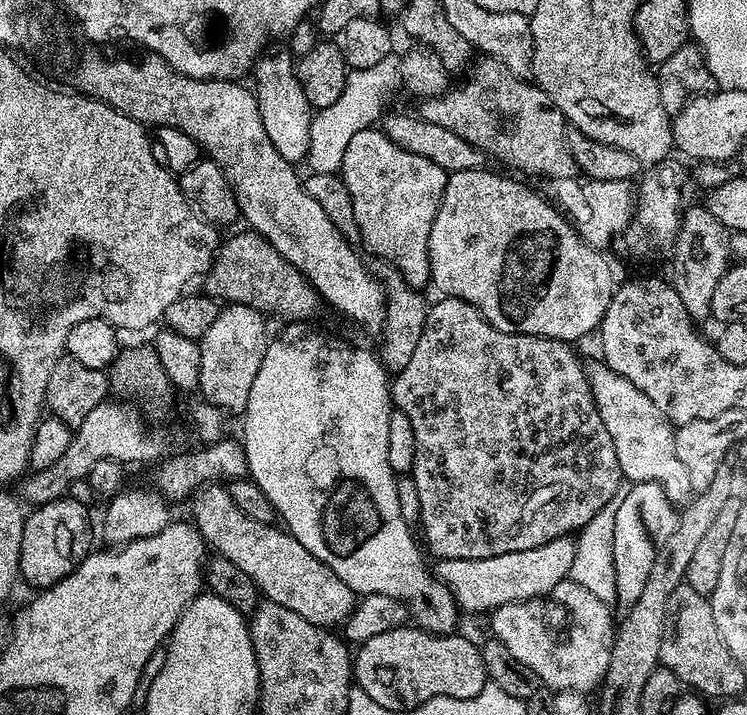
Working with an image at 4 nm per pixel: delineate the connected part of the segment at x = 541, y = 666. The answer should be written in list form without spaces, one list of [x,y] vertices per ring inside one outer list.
[[[571,579],[564,580],[554,590],[550,590],[547,596],[535,596],[533,600],[519,600],[513,604],[504,604],[491,613],[491,635],[522,666],[530,666],[534,674],[540,679],[541,685],[553,693],[574,690],[585,694],[599,689],[606,670],[610,666],[610,654],[612,653],[612,638],[614,635],[614,620],[608,613],[609,605],[595,597],[585,586],[578,585]]]

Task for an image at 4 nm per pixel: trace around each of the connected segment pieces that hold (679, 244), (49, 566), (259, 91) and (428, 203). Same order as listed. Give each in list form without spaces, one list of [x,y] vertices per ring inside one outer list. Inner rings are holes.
[[[700,205],[692,209],[689,207],[683,211],[677,238],[670,253],[672,260],[670,283],[694,322],[704,319],[707,321],[711,317],[714,287],[730,266],[730,250],[724,236],[726,230],[710,214],[706,206]]]
[[[61,498],[41,504],[31,509],[30,515],[25,519],[22,530],[22,550],[20,551],[20,576],[28,584],[33,584],[33,589],[43,590],[57,584],[66,574],[70,574],[83,562],[90,551],[88,543],[92,540],[92,532],[88,529],[88,508],[82,501],[71,498]]]
[[[271,52],[261,55],[254,69],[254,76],[257,76],[254,91],[258,110],[262,114],[262,126],[266,126],[266,135],[282,158],[304,162],[310,150],[310,126],[314,109],[310,102],[306,102],[306,94],[302,90],[302,82],[296,76],[296,64],[291,52]]]
[[[373,126],[358,130],[358,134],[350,138],[346,154],[342,154],[342,166],[338,175],[346,182],[346,190],[350,190],[358,236],[364,239],[365,246],[374,255],[381,256],[385,265],[398,269],[407,284],[417,290],[423,289],[423,284],[427,285],[432,275],[428,257],[430,226],[438,214],[449,173],[443,172],[438,166],[434,166],[434,162],[418,154],[410,154],[410,150],[402,150],[402,146],[394,143],[383,130]]]

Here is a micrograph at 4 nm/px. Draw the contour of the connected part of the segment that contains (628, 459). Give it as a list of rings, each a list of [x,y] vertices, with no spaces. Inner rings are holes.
[[[589,363],[586,371],[602,426],[606,426],[610,438],[614,438],[614,454],[618,454],[621,477],[628,482],[658,483],[674,505],[683,505],[693,491],[686,469],[678,458],[678,450],[674,450],[676,434],[672,423],[646,394],[642,394],[642,390],[638,390],[638,386],[634,386],[634,382],[622,378],[622,374],[614,374],[608,364]]]

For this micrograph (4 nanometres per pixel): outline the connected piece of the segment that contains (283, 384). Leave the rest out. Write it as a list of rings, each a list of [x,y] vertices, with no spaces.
[[[300,322],[289,323],[287,328],[288,332],[282,333],[281,336],[273,335],[271,339],[269,339],[268,349],[262,358],[262,366],[258,366],[258,374],[254,377],[254,386],[250,386],[250,398],[246,402],[246,406],[242,413],[242,419],[244,419],[244,436],[242,435],[242,443],[245,452],[245,462],[248,463],[247,475],[250,477],[252,483],[259,486],[260,492],[262,494],[266,494],[266,498],[270,498],[270,502],[274,506],[277,517],[282,521],[283,527],[287,529],[287,531],[291,532],[294,538],[298,538],[298,542],[302,542],[302,546],[306,546],[306,550],[310,550],[310,554],[314,554],[314,558],[318,558],[322,562],[326,562],[326,566],[330,566],[330,570],[334,570],[334,574],[338,574],[338,578],[342,578],[342,582],[346,582],[346,586],[350,586],[350,590],[352,592],[359,594],[361,597],[382,594],[383,596],[389,596],[390,598],[399,600],[401,603],[406,605],[411,619],[414,621],[415,627],[422,628],[425,632],[435,632],[437,634],[455,633],[457,631],[456,615],[458,615],[456,599],[450,594],[447,584],[444,584],[441,580],[437,580],[435,575],[433,575],[429,569],[427,572],[427,570],[420,565],[421,545],[418,543],[418,540],[418,545],[416,545],[416,540],[412,537],[413,529],[402,518],[402,510],[398,510],[397,491],[395,490],[395,484],[398,476],[397,473],[392,471],[390,462],[386,458],[386,437],[390,430],[390,414],[394,410],[392,403],[392,390],[390,387],[390,373],[388,369],[384,367],[379,355],[377,355],[373,349],[371,352],[368,348],[355,348],[354,345],[347,344],[344,340],[335,340],[332,336],[311,336],[310,333],[304,332],[305,325]]]

